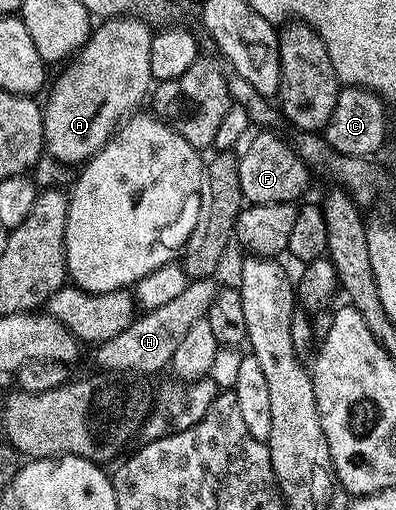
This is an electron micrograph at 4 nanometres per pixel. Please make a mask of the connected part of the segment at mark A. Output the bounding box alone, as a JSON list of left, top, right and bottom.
[43,16,154,164]

